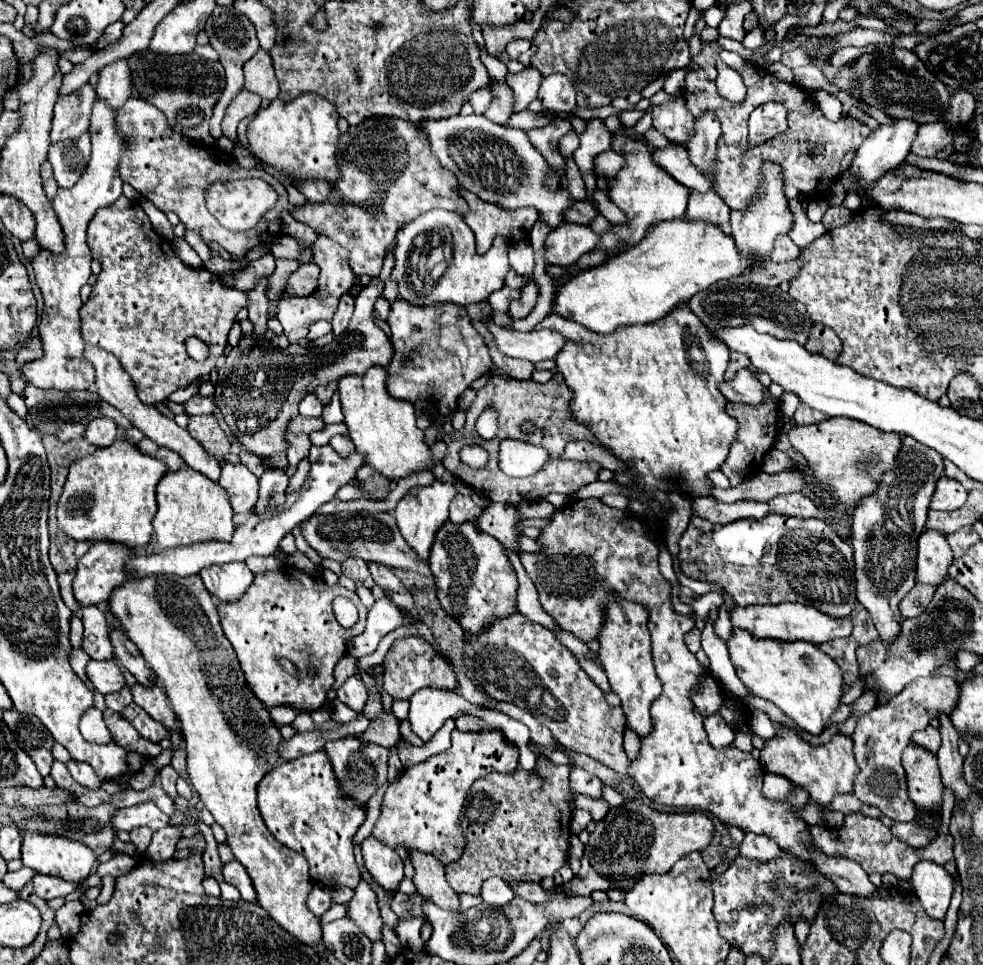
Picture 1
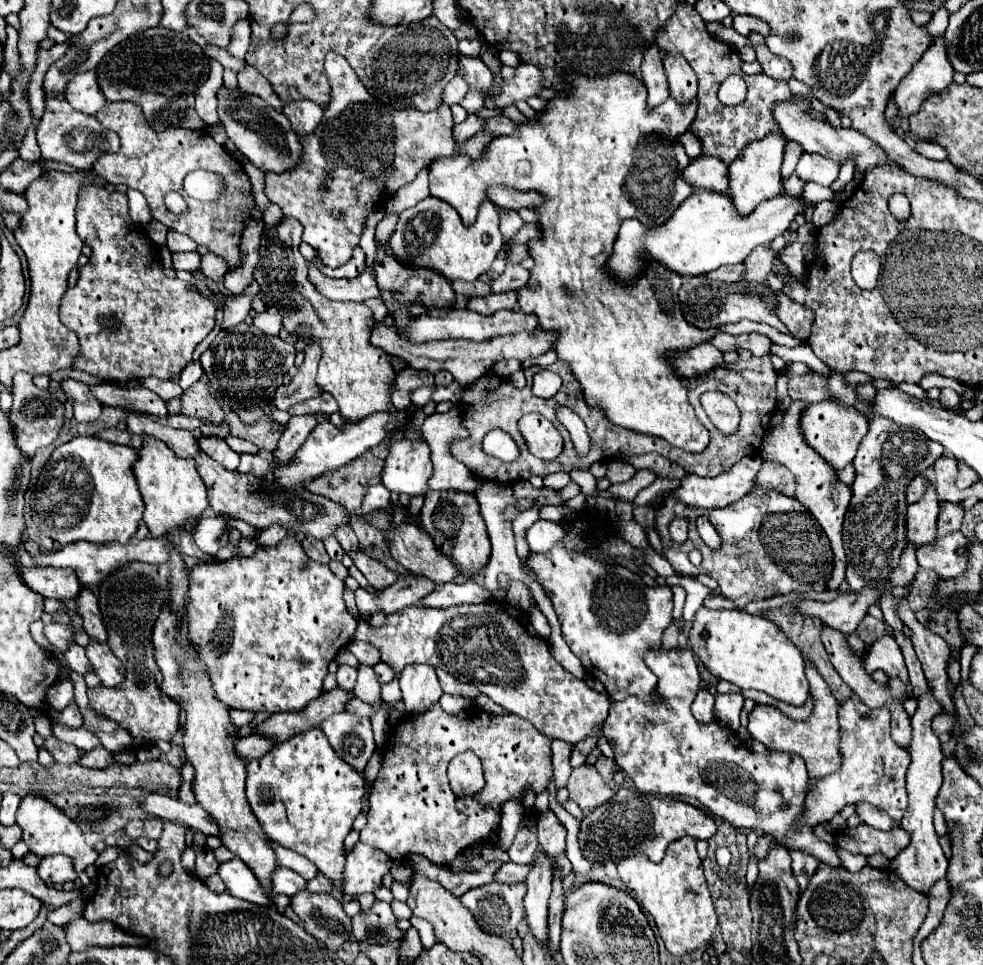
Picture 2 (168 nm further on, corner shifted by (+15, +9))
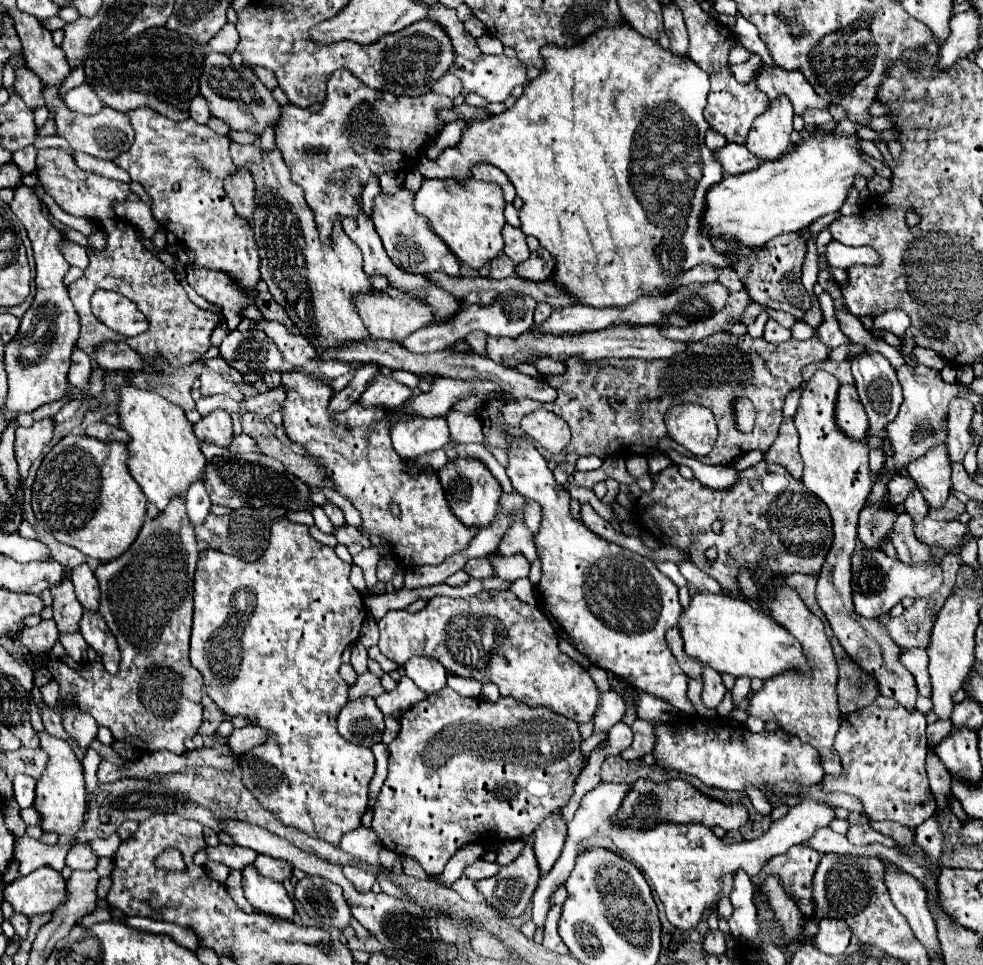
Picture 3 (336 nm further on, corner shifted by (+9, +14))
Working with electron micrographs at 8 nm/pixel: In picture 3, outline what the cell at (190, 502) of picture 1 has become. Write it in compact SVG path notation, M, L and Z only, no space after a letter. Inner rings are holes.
M133 384L119 388L117 404L119 428L131 436L127 466L135 482L141 486L149 502L159 510L165 510L169 498L187 492L195 480L201 480L205 468L205 456L199 448L199 440L193 432L193 424L185 418L185 410L153 390L141 390Z

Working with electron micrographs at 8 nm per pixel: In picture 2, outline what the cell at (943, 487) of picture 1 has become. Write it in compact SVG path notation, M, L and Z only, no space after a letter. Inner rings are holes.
M921 475L921 477L915 477L915 479L909 483L909 487L907 487L907 501L909 501L909 503L919 501L919 499L925 495L927 485L929 485L927 477L923 477L923 475Z

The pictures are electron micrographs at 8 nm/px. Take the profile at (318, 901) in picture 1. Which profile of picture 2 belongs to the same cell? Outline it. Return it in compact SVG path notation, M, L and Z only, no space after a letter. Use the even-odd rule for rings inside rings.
M277 867L271 881L273 881L273 891L283 893L287 897L293 897L299 891L307 889L307 881L299 873L293 873L293 871L285 869L285 867Z

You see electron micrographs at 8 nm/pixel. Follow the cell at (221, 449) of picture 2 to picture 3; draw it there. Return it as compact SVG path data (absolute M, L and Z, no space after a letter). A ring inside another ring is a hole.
M213 410L211 414L201 416L201 420L195 424L195 434L201 442L227 448L229 442L233 440L231 416L225 410Z

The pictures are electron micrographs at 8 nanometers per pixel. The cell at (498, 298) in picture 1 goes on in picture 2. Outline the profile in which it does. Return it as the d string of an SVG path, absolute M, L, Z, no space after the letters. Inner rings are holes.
M507 263L505 273L491 281L491 289L493 289L493 293L517 291L517 289L521 289L521 287L525 285L525 281L527 281L527 279L529 279L529 271L527 271L527 269L523 269L521 265Z

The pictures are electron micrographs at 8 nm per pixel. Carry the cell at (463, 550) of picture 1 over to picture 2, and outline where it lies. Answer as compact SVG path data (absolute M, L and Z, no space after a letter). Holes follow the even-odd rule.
M429 491L425 497L425 505L419 513L417 527L429 537L433 537L433 543L445 553L447 557L453 557L453 565L457 565L457 575L465 579L477 579L483 571L483 567L489 563L491 543L485 531L485 521L479 513L479 505L473 497L473 493L461 493L461 491Z

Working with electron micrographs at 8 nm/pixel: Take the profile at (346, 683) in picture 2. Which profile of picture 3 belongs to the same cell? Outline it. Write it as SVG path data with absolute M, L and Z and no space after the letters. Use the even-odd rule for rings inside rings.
M355 642L351 646L351 664L357 670L357 674L367 672L367 648L361 642Z

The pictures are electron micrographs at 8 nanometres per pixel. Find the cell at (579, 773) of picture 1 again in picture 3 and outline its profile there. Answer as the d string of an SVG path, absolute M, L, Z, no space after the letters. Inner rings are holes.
M609 690L609 692L601 692L599 696L599 708L595 710L593 722L595 722L595 732L605 732L611 730L611 726L615 726L625 714L625 700Z

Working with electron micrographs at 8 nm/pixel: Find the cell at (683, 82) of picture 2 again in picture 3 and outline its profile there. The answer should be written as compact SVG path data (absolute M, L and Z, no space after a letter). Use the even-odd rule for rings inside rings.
M671 2L661 4L661 12L663 12L665 32L667 32L669 42L671 42L671 52L685 56L689 40L687 40L687 30L685 30L685 24L683 24L683 14Z

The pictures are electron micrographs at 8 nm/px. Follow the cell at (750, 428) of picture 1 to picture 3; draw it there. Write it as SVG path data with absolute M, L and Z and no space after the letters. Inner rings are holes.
M715 332L699 342L691 342L687 352L671 356L671 360L627 360L633 368L603 368L597 362L587 362L579 358L567 358L567 370L561 376L549 376L549 384L559 392L559 398L553 404L539 404L533 400L521 402L495 402L493 410L481 410L483 432L487 442L499 448L507 448L507 436L525 436L521 430L521 418L537 408L545 408L559 418L563 418L571 428L571 442L559 454L551 454L541 446L539 452L545 460L563 462L565 452L577 452L579 456L595 454L599 458L609 456L637 456L637 454L655 454L673 448L681 454L687 450L675 440L669 438L663 416L669 406L675 404L675 396L685 384L687 398L695 400L709 408L717 420L719 436L715 448L707 456L697 456L703 464L731 464L743 452L761 450L767 452L773 440L777 438L779 424L783 420L783 402L785 396L797 388L801 378L801 368L811 362L823 362L829 356L831 348L823 344L817 336L811 340L789 340L783 344L771 344L763 338L751 336L733 336L729 332ZM739 398L749 398L755 406L757 418L749 434L741 432L735 426L733 404Z

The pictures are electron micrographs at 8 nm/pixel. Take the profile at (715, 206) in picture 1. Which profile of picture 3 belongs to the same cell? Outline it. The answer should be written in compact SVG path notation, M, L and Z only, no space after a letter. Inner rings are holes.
M727 144L725 148L715 152L719 162L723 164L725 174L743 174L761 164L761 160L755 160L745 144Z

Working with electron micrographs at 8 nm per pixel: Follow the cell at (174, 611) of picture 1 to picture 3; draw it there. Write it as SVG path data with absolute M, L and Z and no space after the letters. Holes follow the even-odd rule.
M307 510L288 511L286 516L292 521L309 527L314 525L312 514Z

